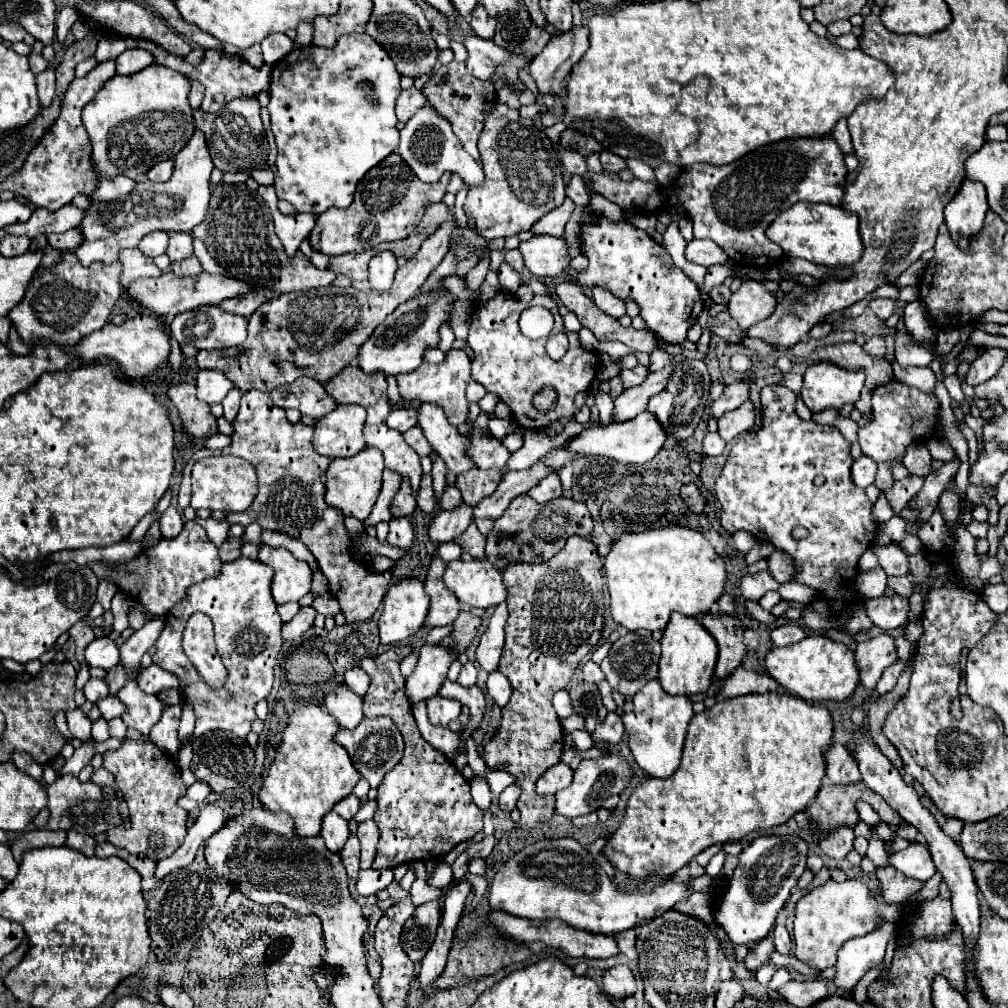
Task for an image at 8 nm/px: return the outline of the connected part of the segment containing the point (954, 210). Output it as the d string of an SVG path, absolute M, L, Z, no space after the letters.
M966 178L960 190L956 192L956 198L952 198L952 202L948 202L946 206L946 226L954 242L962 250L968 250L972 234L980 232L986 212L988 202L984 186L980 186L980 182L972 182Z

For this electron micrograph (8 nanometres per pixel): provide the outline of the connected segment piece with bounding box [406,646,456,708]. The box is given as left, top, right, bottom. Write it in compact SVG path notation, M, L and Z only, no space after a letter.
M422 646L416 670L406 680L406 696L412 708L426 698L434 698L446 680L450 662L456 660L456 652L442 646Z

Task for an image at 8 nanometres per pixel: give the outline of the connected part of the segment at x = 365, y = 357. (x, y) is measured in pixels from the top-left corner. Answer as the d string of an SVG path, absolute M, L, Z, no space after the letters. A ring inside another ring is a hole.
M422 294L418 298L412 298L398 306L392 314L386 316L386 320L374 330L374 334L360 346L358 364L366 374L404 374L412 372L422 364L422 356L426 348L436 348L440 342L438 328L442 322L448 320L448 312L452 310L454 296L438 296L438 294Z

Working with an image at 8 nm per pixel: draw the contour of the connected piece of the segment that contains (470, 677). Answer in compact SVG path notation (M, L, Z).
M466 662L466 664L462 666L462 670L460 670L458 682L460 682L462 686L472 686L472 684L476 684L476 674L478 674L476 664L474 664L474 662Z

